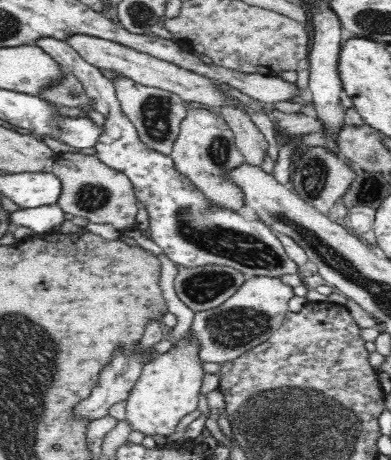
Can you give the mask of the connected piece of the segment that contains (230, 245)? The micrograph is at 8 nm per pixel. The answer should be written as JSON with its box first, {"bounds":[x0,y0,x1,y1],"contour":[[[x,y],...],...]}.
{"bounds":[35,37,300,277],"contour":[[[43,37],[37,39],[35,45],[48,53],[64,68],[64,72],[74,74],[84,85],[87,95],[94,99],[93,109],[106,116],[104,131],[93,145],[95,155],[102,163],[129,178],[137,201],[149,213],[151,239],[162,247],[174,263],[182,267],[225,265],[251,277],[300,276],[296,262],[287,254],[271,227],[260,220],[248,221],[230,208],[212,206],[190,178],[176,170],[172,156],[152,150],[140,140],[138,131],[120,106],[113,81],[104,77],[94,65],[87,63],[67,40]]]}

